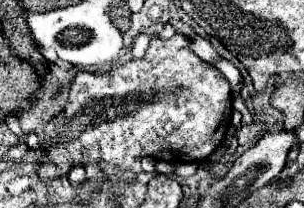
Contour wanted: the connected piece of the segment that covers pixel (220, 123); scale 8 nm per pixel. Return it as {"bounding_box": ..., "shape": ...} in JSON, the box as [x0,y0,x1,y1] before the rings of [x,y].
{"bounding_box":[38,31,232,181],"shape":[[[176,31],[170,39],[152,39],[142,59],[104,75],[76,75],[66,111],[44,125],[40,145],[46,149],[46,161],[38,173],[48,181],[74,165],[94,161],[130,169],[142,155],[170,163],[198,163],[222,141],[230,113],[232,91],[226,77],[190,49],[190,37]]]}

